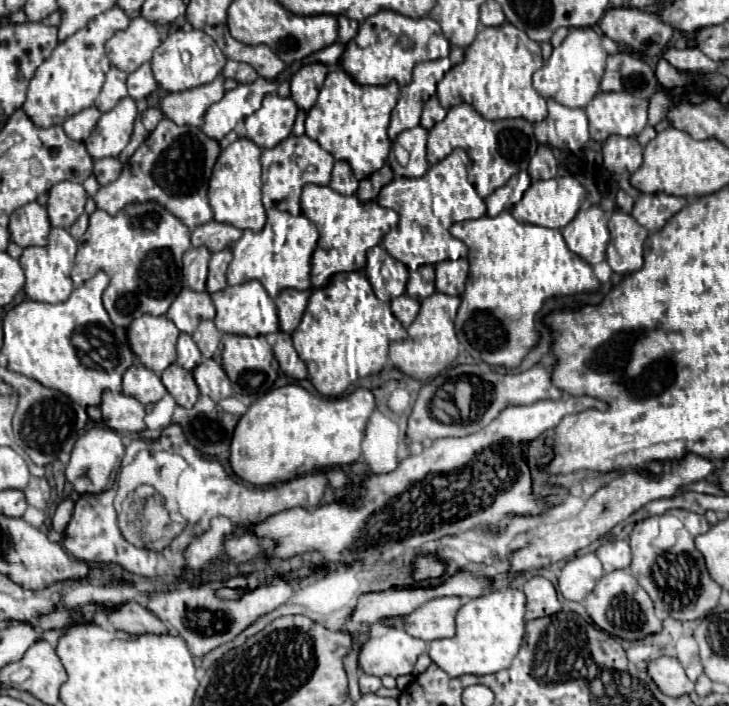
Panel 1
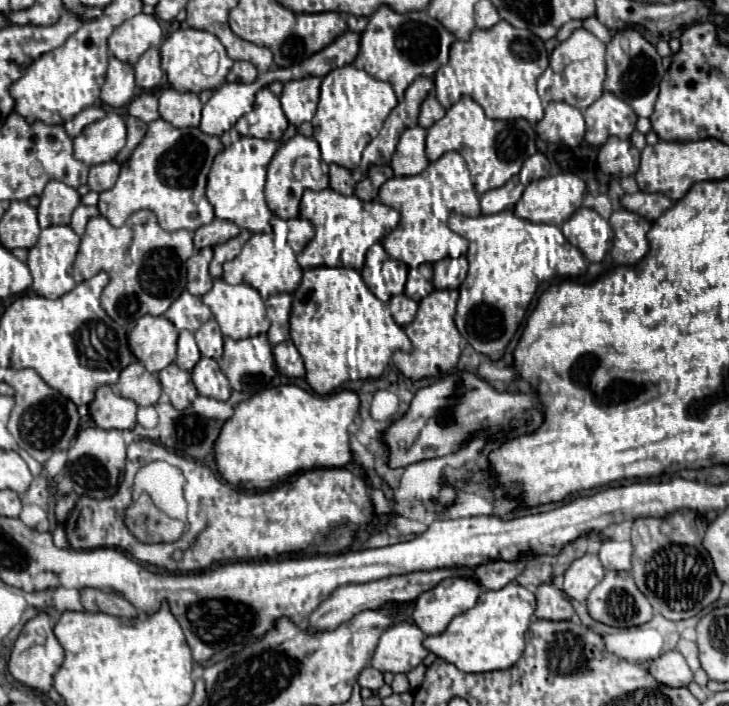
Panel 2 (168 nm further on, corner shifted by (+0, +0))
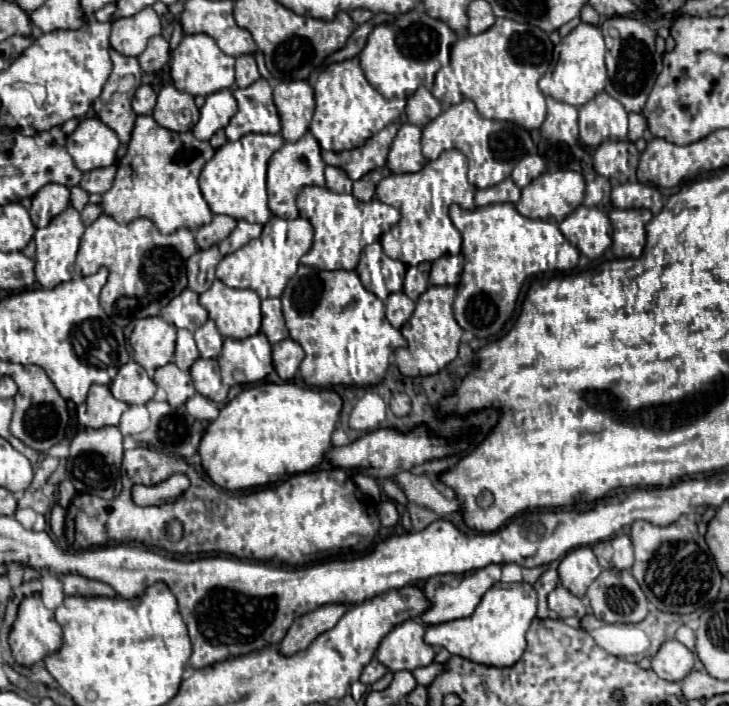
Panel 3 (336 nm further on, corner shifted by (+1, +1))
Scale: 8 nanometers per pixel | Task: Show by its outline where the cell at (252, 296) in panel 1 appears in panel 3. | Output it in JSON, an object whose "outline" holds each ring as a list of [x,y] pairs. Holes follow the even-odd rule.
{"outline":[[[214,280],[212,286],[200,294],[200,304],[208,310],[222,336],[248,338],[260,332],[260,298],[252,290],[228,288],[224,282]]]}

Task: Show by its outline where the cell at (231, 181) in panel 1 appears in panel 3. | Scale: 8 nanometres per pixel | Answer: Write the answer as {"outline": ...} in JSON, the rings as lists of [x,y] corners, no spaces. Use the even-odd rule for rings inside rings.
{"outline":[[[246,134],[240,140],[226,142],[218,148],[200,174],[200,188],[210,210],[214,214],[226,214],[236,220],[264,226],[272,216],[266,196],[266,164],[282,144],[282,134]]]}

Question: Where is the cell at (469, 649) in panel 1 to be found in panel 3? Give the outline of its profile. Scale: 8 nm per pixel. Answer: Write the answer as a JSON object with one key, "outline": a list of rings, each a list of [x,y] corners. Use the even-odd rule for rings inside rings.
{"outline":[[[496,582],[482,596],[482,600],[472,616],[430,626],[426,630],[424,642],[430,646],[446,648],[450,654],[466,658],[474,664],[510,668],[520,660],[520,656],[526,648],[526,630],[530,628],[532,620],[536,618],[536,610],[538,610],[536,604],[538,604],[536,590],[530,584]]]}

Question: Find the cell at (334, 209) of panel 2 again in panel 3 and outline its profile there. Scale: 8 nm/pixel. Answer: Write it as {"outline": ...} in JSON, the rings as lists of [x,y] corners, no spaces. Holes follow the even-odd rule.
{"outline":[[[306,186],[298,194],[298,210],[302,218],[308,218],[314,226],[314,242],[310,252],[302,256],[302,264],[328,270],[354,270],[364,246],[380,240],[388,228],[398,224],[400,212],[380,200],[360,202],[352,194],[338,194],[328,188]]]}

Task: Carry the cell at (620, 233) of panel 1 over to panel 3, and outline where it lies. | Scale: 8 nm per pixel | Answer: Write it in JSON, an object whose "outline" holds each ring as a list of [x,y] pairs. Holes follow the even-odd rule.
{"outline":[[[614,208],[610,214],[612,222],[612,252],[616,258],[638,258],[646,244],[644,226],[652,218],[648,210],[618,210]]]}

